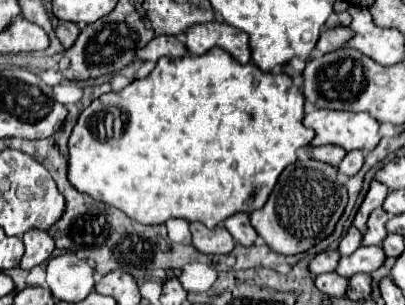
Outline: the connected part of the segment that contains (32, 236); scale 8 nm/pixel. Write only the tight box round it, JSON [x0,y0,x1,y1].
[20,229,54,271]

